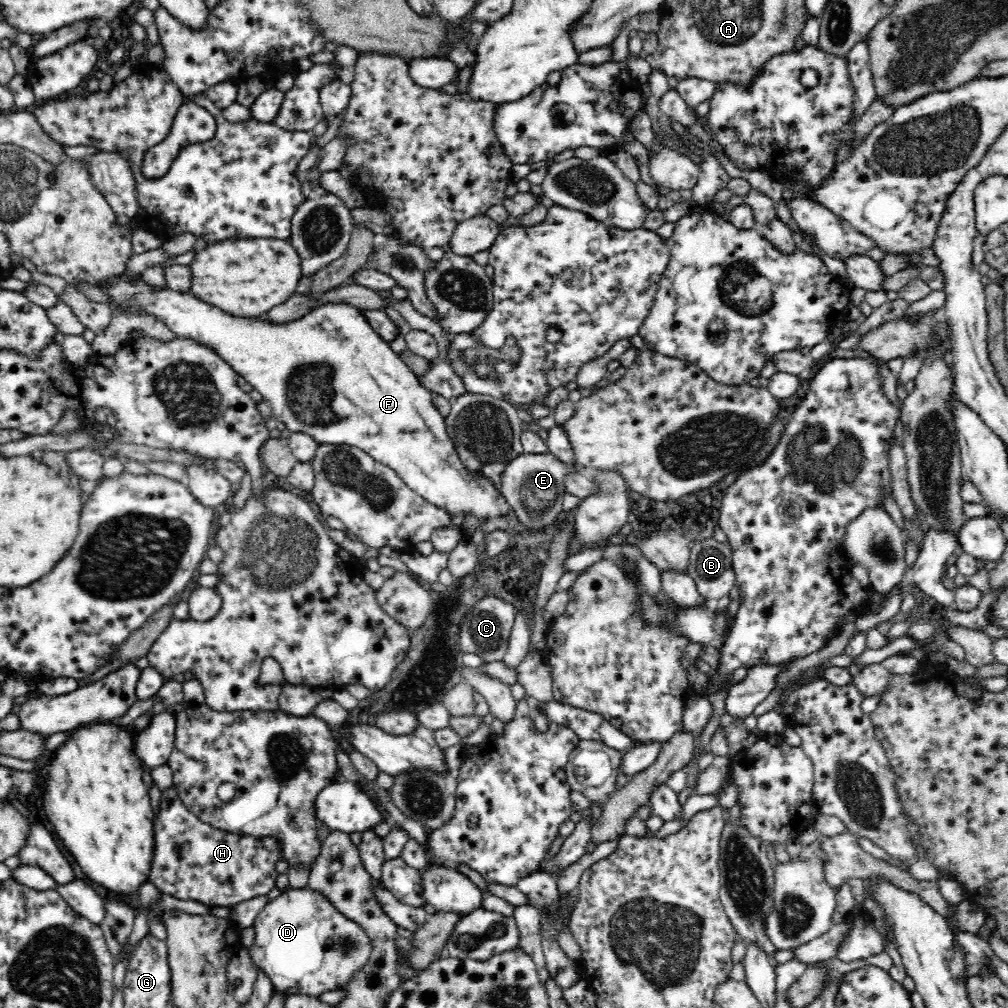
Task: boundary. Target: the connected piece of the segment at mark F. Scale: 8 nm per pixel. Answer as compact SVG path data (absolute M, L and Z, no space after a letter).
M122 271L120 274L110 275L105 281L101 282L101 289L107 296L105 302L112 314L123 310L129 314L143 314L143 316L151 316L155 320L159 320L166 328L169 328L178 339L190 339L206 348L215 352L232 370L235 370L239 376L247 380L254 390L258 390L263 396L263 400L268 400L272 406L272 410L281 420L286 424L286 428L292 432L305 432L314 437L318 444L348 444L349 446L360 448L366 452L374 461L392 468L392 471L398 475L402 483L410 488L417 496L426 499L430 504L443 509L448 515L457 517L474 517L482 523L490 522L495 518L508 518L511 508L507 503L506 498L499 492L499 488L495 483L481 472L471 472L459 458L455 445L452 442L451 436L448 434L445 417L442 416L435 404L432 402L431 393L420 384L419 377L415 372L409 368L401 357L392 350L387 341L384 341L377 334L366 316L359 311L358 308L348 304L324 304L320 308L314 309L312 312L301 316L300 319L288 321L285 323L276 323L265 315L257 317L241 317L228 314L220 310L220 308L200 300L195 294L190 291L174 291L170 287L154 287L150 283L146 283L143 277L134 277L128 275L128 271Z

